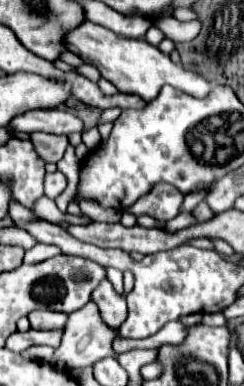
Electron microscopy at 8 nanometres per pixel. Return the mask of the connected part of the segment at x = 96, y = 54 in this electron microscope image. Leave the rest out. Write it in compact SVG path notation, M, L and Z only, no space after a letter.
M91 21L81 23L81 27L73 29L71 35L65 35L65 37L67 37L65 49L79 55L83 63L95 65L101 77L113 83L121 93L135 93L145 101L151 101L157 97L163 85L171 85L193 97L205 97L211 89L207 79L203 79L193 71L183 69L183 65L175 65L167 55L163 55L157 47L149 45L145 39L127 39Z

